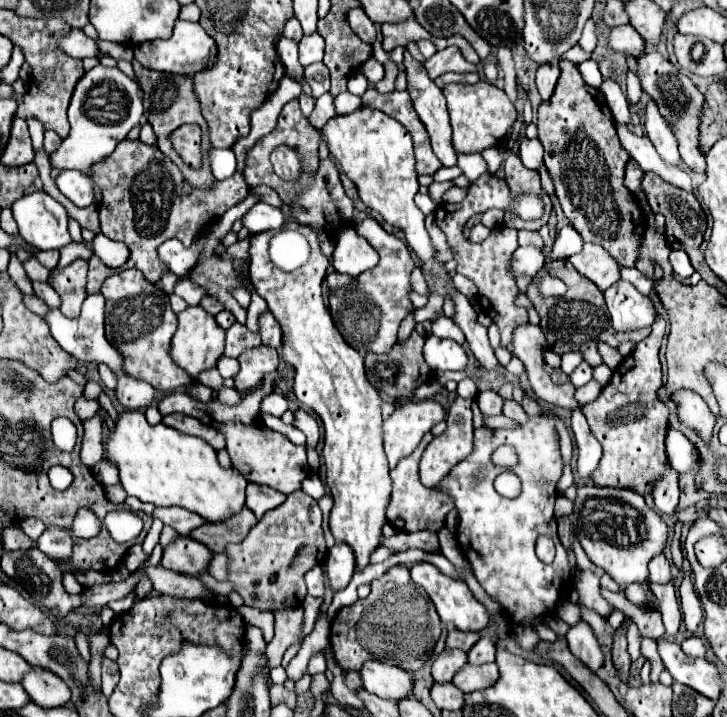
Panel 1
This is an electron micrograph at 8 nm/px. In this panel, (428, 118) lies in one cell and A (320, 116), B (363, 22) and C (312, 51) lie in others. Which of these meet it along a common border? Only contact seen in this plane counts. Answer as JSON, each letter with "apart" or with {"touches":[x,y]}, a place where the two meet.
{"A":"apart","B":"apart","C":"apart"}

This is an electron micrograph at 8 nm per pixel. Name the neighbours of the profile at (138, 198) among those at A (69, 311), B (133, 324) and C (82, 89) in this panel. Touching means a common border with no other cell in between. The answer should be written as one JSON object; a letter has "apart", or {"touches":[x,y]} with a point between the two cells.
{"A":{"touches":[86,278]},"B":{"touches":[130,269]},"C":{"touches":[104,157]}}

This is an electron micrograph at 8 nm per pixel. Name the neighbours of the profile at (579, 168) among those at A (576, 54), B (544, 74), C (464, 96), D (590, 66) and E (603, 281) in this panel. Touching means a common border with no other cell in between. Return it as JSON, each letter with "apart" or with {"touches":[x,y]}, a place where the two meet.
{"A":{"touches":[569,61]},"B":{"touches":[555,84]},"C":"apart","D":{"touches":[584,79]},"E":{"touches":[605,251]}}

